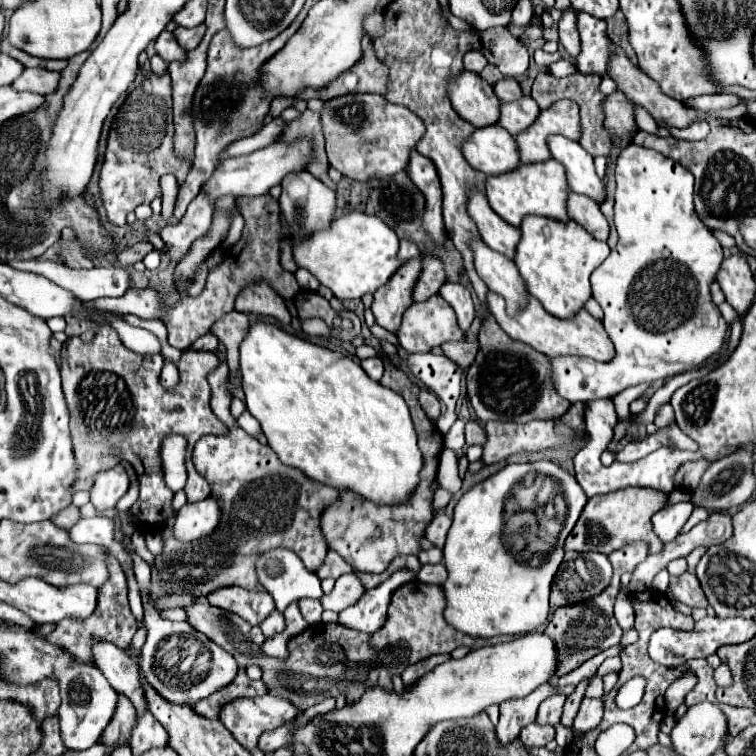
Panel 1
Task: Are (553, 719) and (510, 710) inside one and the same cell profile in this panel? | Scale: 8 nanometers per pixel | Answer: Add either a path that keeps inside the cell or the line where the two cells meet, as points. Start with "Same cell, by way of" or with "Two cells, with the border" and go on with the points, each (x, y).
Two cells, with the border (536, 722), (540, 704), (545, 699), (547, 699), (547, 697), (559, 694), (564, 695), (566, 698)

